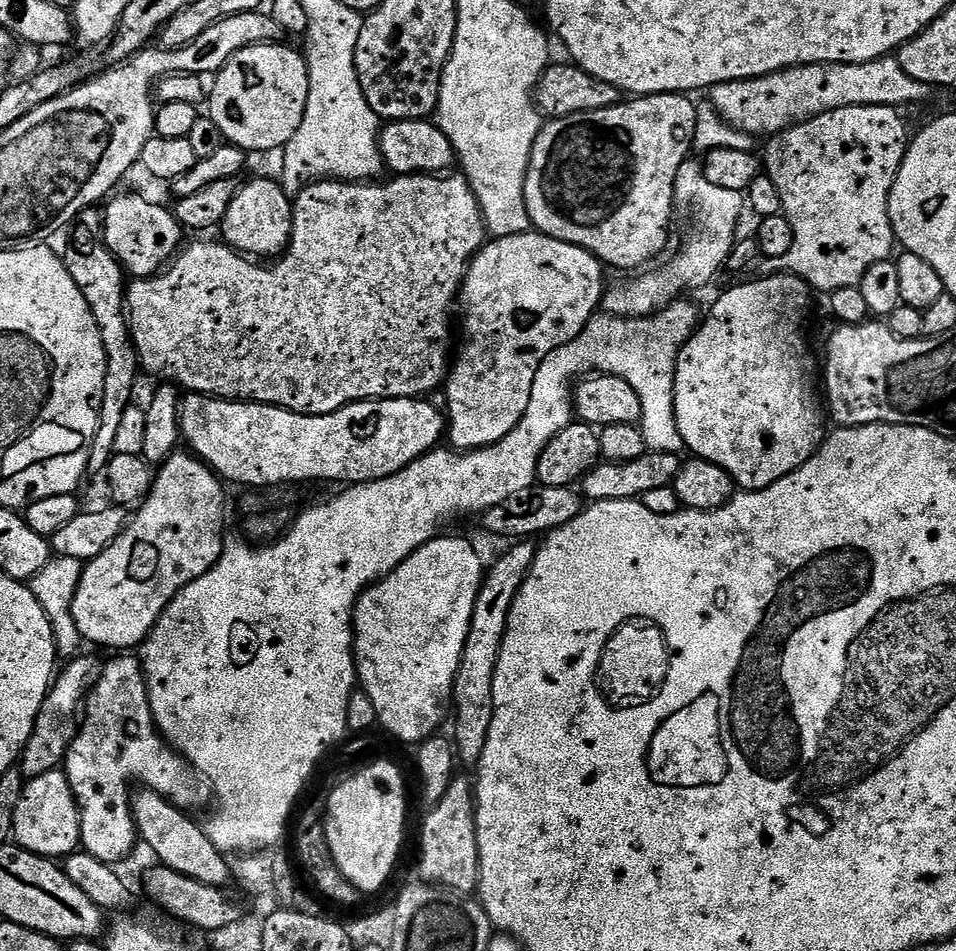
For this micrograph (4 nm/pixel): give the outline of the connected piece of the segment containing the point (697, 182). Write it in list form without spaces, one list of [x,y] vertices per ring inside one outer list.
[[[685,166],[681,168],[680,170],[680,178],[678,181],[678,192],[681,197],[684,196],[686,199],[689,200],[690,203],[693,204],[694,207],[696,207],[696,233],[693,234],[692,237],[689,238],[688,241],[685,242],[684,245],[680,248],[680,253],[677,254],[676,257],[673,258],[672,261],[669,262],[669,264],[664,264],[661,266],[660,269],[657,270],[657,272],[648,272],[645,271],[643,274],[645,276],[640,276],[637,278],[637,280],[628,280],[625,282],[625,284],[616,284],[607,289],[604,294],[604,298],[602,301],[602,308],[607,315],[610,316],[650,316],[653,317],[656,315],[656,313],[660,312],[662,309],[668,307],[669,304],[673,304],[675,300],[681,299],[685,295],[684,292],[687,290],[687,288],[700,288],[703,286],[703,284],[708,284],[711,282],[712,279],[715,278],[716,275],[720,272],[720,267],[723,266],[725,263],[726,265],[729,263],[730,257],[732,255],[733,248],[736,247],[738,243],[738,235],[736,236],[736,227],[740,224],[740,215],[743,214],[744,208],[746,212],[746,196],[743,192],[735,192],[734,190],[722,190],[722,186],[714,186],[709,180],[704,177],[704,169],[703,167],[696,166],[696,168],[691,168],[691,166]]]

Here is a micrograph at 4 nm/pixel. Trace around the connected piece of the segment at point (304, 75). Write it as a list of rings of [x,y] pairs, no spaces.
[[[284,42],[255,44],[230,57],[227,64],[215,73],[213,80],[216,81],[210,84],[206,112],[214,122],[218,122],[218,130],[222,130],[227,143],[243,148],[249,154],[272,152],[275,148],[277,151],[283,149],[290,138],[294,138],[298,126],[302,126],[308,97],[308,67],[303,51],[296,49],[295,52],[294,49],[287,48]]]

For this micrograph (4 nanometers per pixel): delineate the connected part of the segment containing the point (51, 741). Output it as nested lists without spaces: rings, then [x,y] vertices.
[[[76,656],[68,665],[59,669],[53,679],[48,696],[38,710],[38,718],[34,722],[34,730],[26,742],[24,751],[20,754],[18,767],[24,775],[25,781],[40,777],[41,774],[50,774],[57,771],[68,757],[68,748],[74,742],[78,731],[78,717],[82,712],[82,705],[100,677],[101,661],[92,656]]]

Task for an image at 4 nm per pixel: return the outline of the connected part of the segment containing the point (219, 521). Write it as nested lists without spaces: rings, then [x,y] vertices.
[[[177,450],[155,473],[152,489],[135,509],[120,537],[98,558],[83,565],[74,594],[74,628],[92,644],[112,650],[136,650],[152,632],[170,602],[190,582],[202,578],[220,561],[224,553],[224,488],[221,480],[199,456],[188,450]]]

